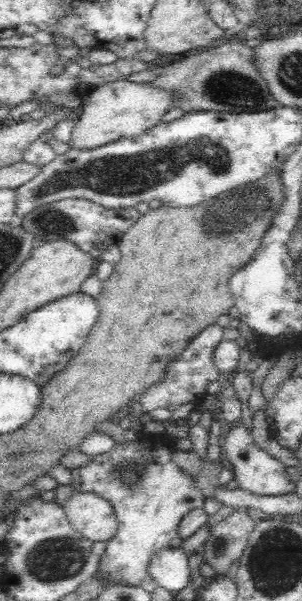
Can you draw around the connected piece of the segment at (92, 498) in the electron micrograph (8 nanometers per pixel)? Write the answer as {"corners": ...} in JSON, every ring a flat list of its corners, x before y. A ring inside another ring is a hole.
{"corners":[[74,491,63,503,71,528,94,541,109,541,118,531,111,502,91,492]]}

